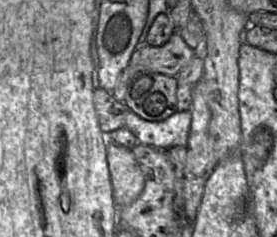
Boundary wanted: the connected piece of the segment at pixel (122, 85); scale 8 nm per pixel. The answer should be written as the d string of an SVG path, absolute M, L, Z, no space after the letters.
M175 29L162 45L150 45L146 39L134 50L127 67L121 73L113 91L114 97L123 101L134 73L141 69L176 76L192 59L194 49L183 39L181 29Z

